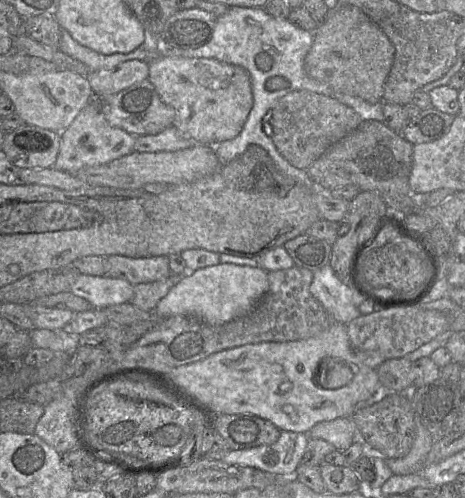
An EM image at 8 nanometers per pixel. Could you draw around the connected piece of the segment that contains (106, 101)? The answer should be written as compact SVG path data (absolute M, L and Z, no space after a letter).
M148 78L116 94L95 98L98 98L97 100L102 104L102 112L109 125L120 128L131 135L154 135L173 126L175 110L161 100Z

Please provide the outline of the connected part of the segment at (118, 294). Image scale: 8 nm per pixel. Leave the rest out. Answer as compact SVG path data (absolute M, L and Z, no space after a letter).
M77 274L71 292L87 300L92 308L129 303L134 297L134 286L126 280L110 276Z

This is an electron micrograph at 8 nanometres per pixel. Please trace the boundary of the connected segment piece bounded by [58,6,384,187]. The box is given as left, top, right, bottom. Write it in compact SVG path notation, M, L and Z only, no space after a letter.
M233 6L229 7L227 12L219 17L217 17L217 21L215 24L215 28L213 30L213 34L210 38L210 40L204 44L203 46L196 48L196 49L181 49L181 48L175 48L170 45L164 45L160 42L158 38L158 49L155 52L150 52L145 50L143 47L138 47L137 49L133 50L129 53L113 53L113 54L101 54L94 50L91 50L88 47L85 47L78 43L73 37L70 35L70 33L61 28L61 40L59 45L59 50L76 60L82 62L85 64L91 72L98 71L100 69L110 69L117 65L119 65L122 62L129 61L129 60L142 60L151 62L152 60L161 57L161 56L171 56L171 57L186 57L186 58L210 58L210 59L216 59L218 61L237 65L245 68L250 76L251 80L251 87L252 87L252 93L253 93L253 107L247 117L247 120L241 130L241 132L234 137L233 139L226 140L223 142L218 143L215 145L215 153L220 159L220 161L223 163L228 163L239 156L241 156L249 146L251 145L258 145L262 147L269 156L272 158L274 164L286 175L293 178L295 181L300 183L301 185L305 185L306 187L312 187L314 185L318 186L309 176L307 173L307 170L305 169L299 169L294 166L292 166L277 150L276 146L273 143L273 140L270 136L268 136L264 132L264 125L266 124L267 127L271 128L271 134L272 134L272 126L270 123L270 112L273 107L273 105L276 103L278 99L286 95L287 93L295 90L309 90L312 92L316 92L319 94L323 94L326 96L330 96L332 98L337 99L341 103L353 108L358 115L361 117L363 121L367 120L376 120L383 122L384 121L384 115L383 115L383 101L377 102L377 103L369 103L361 98L350 96L347 94L343 94L341 92L336 92L328 86L327 84L324 84L314 78L311 78L307 75L304 69L304 59L309 52L311 46L313 43L313 32L307 31L304 29L301 29L299 27L294 26L292 23L288 21L288 19L281 20L278 18L275 18L274 16L270 15L266 12L265 8L263 7L239 7L239 6Z

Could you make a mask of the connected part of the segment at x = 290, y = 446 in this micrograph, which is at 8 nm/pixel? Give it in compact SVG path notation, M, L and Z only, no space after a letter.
M282 430L279 439L270 445L232 450L222 461L227 464L253 467L279 479L293 476L308 445L308 434Z

